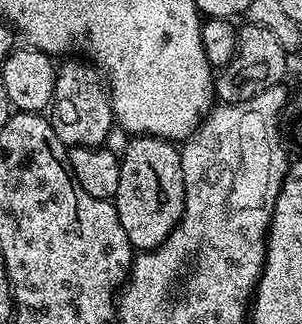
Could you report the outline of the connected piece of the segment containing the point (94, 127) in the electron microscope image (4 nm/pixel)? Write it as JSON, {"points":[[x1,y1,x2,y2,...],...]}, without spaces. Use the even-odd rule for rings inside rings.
{"points":[[77,59,81,61,65,61,62,60,57,67,57,78,55,79,55,91,53,92,53,98,51,99,51,103,49,104,49,108,47,110,47,116,49,122,51,123,51,127,55,131,55,135,59,135,59,139,64,143,66,147,87,147,88,149,95,149,101,146,104,146,105,140,107,139,108,131,115,126,115,122,113,119,113,104,109,101,109,90,98,70,94,68,92,64,88,60,85,59]]}

